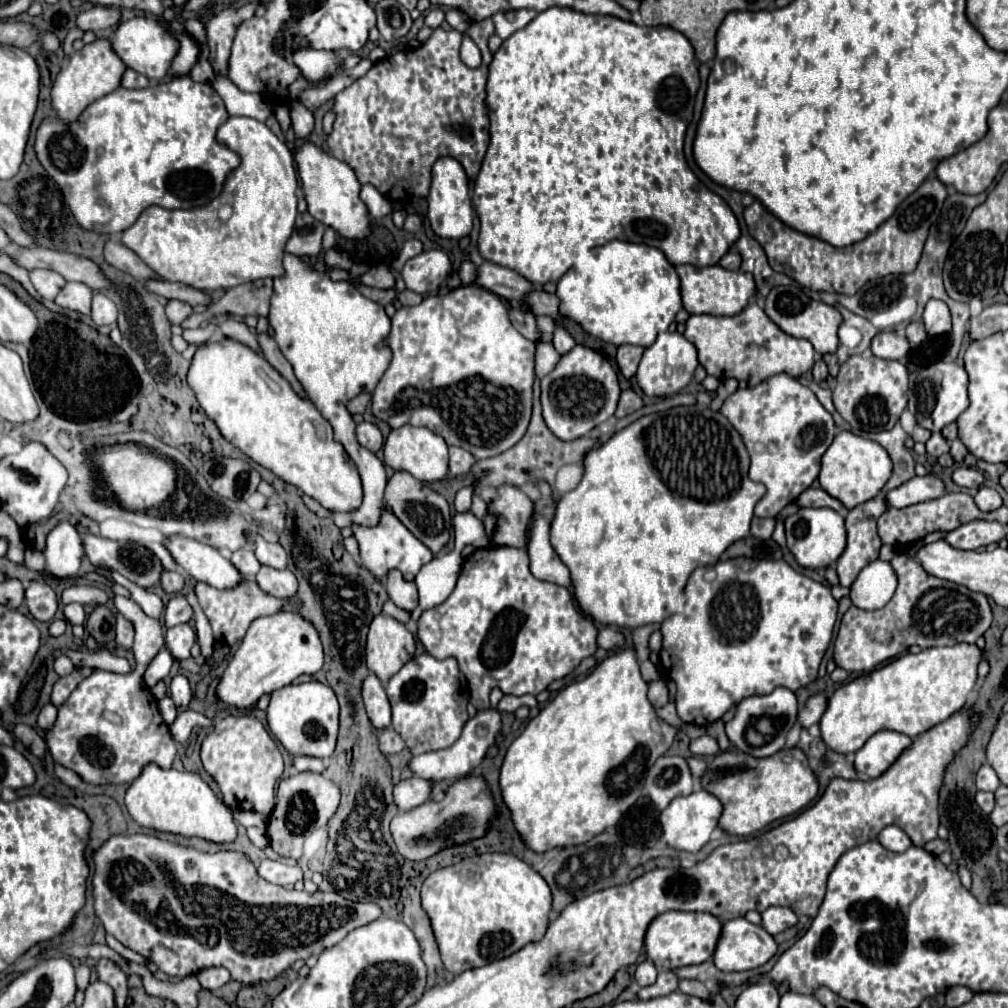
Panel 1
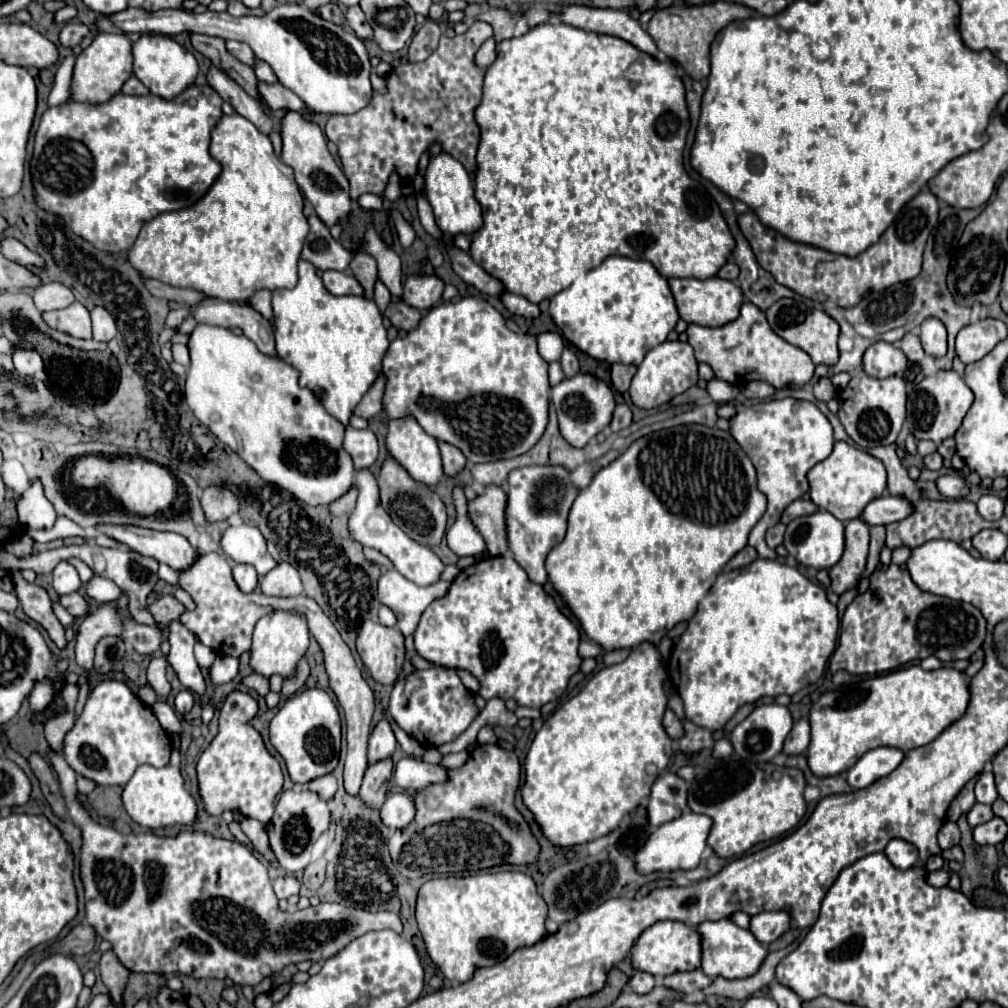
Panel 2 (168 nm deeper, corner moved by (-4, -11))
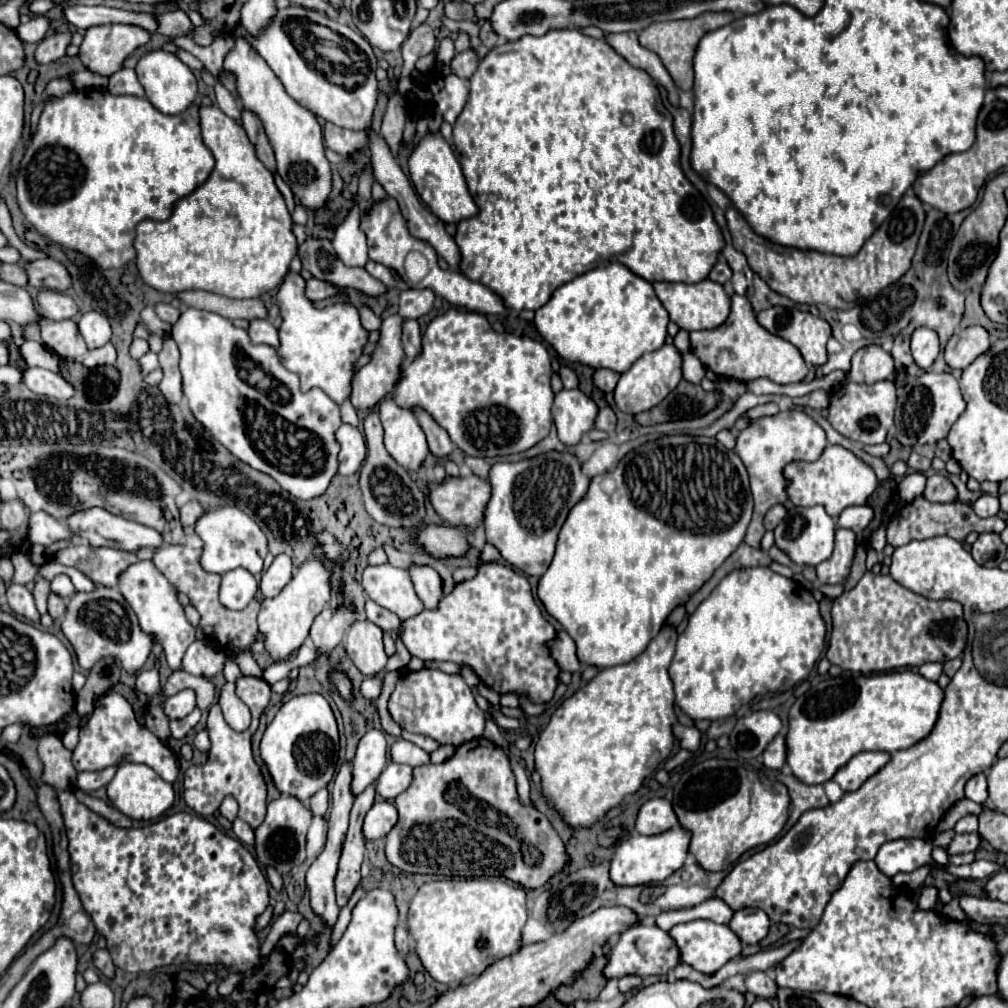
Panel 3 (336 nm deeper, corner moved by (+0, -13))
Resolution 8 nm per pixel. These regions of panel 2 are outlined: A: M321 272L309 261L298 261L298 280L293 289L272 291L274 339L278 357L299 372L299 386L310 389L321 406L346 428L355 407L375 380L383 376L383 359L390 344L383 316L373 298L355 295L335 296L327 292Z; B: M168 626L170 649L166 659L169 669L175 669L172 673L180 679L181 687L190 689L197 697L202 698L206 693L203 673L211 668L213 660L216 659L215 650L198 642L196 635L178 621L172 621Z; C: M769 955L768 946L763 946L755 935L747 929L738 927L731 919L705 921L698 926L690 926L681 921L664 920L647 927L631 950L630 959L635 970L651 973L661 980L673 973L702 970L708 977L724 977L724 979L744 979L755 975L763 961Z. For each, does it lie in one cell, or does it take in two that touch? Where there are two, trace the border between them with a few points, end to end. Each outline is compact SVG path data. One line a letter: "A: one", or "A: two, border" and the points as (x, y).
A: one
B: two, border (197, 641), (193, 646), (193, 653), (196, 663), (203, 671)
C: two, border (696, 926), (695, 928), (701, 940), (701, 969)

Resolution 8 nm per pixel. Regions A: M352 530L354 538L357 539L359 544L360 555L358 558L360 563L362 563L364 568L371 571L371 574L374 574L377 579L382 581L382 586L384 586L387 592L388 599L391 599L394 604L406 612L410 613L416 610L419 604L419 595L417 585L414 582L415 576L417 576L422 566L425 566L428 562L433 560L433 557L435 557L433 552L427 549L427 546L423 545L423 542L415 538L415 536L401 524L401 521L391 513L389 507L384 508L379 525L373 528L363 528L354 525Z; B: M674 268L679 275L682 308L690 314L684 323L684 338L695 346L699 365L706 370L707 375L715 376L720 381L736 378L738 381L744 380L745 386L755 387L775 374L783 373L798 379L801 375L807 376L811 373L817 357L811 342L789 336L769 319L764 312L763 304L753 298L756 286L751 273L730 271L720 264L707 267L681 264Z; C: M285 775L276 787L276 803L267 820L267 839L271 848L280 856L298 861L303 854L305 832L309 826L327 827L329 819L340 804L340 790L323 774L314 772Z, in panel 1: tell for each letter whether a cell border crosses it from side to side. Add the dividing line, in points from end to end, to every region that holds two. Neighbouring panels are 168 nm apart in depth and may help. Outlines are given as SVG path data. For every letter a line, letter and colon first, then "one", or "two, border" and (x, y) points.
A: two, border (381, 580), (389, 569), (396, 568), (405, 578), (413, 581)
B: two, border (752, 297), (742, 309), (732, 315), (713, 315), (708, 313), (690, 315)
C: one

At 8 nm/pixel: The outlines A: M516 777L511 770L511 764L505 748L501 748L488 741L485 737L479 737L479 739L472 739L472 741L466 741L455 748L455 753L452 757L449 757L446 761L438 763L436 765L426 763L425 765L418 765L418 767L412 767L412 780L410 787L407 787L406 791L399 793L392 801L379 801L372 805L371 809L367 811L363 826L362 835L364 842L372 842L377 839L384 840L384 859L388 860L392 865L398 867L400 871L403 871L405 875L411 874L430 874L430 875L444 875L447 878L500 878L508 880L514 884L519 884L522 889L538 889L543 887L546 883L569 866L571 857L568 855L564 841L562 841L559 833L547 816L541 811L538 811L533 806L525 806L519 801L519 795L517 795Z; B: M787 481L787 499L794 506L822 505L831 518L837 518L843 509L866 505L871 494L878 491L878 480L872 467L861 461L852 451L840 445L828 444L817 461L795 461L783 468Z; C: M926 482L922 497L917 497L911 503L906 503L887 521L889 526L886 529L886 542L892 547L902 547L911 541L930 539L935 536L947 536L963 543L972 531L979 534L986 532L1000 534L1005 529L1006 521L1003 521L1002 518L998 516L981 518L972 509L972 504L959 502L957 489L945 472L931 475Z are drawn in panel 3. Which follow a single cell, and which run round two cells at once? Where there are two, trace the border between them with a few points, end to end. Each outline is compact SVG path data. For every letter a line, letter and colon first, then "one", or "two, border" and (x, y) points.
A: two, border (394, 802), (397, 813), (396, 821), (383, 839)
B: one
C: two, border (922, 496), (932, 502), (957, 501)

